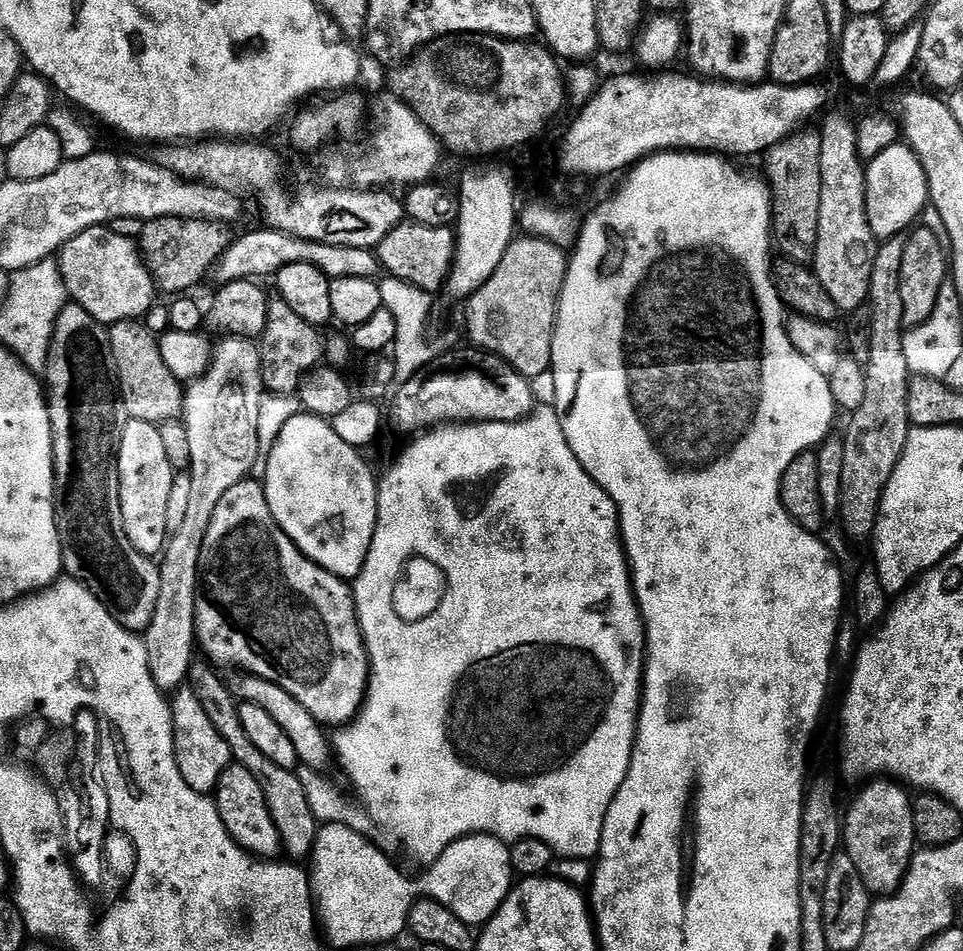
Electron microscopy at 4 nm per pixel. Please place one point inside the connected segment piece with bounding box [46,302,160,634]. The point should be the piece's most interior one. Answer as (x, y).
(85, 393)

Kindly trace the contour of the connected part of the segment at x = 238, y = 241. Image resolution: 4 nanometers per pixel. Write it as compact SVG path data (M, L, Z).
M260 226L257 232L248 232L245 236L237 235L232 245L218 258L210 273L210 280L216 286L223 286L230 282L243 280L259 281L260 276L275 277L277 272L286 266L295 264L309 264L318 266L322 274L326 274L331 281L338 278L366 278L376 280L381 275L382 265L379 255L371 248L358 246L330 246L322 242L310 242L288 232L280 232L277 228Z

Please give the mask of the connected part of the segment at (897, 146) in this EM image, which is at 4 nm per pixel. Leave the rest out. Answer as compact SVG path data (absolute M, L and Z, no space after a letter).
M897 142L890 146L890 150L882 150L882 154L878 154L878 158L874 158L867 165L864 181L868 211L867 228L875 234L877 241L891 240L907 233L908 224L915 225L924 204L926 208L929 203L928 179L924 167L907 143Z

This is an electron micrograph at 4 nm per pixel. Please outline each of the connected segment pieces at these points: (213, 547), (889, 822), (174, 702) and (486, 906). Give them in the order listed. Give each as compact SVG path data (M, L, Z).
M245 478L240 480L226 494L222 494L222 502L214 510L214 518L210 522L210 530L206 530L204 545L200 551L200 586L198 589L198 601L196 603L196 635L199 647L208 656L213 656L218 663L224 664L227 660L233 660L237 669L247 670L251 675L260 676L264 680L274 682L282 686L306 710L316 719L321 726L336 724L343 726L352 723L360 714L364 706L364 697L368 694L368 651L364 645L364 635L360 629L360 618L356 615L356 600L352 596L352 588L339 576L330 574L322 566L318 566L308 556L304 556L298 550L296 543L289 538L278 526L274 514L268 505L268 499L264 493L264 485L259 479Z
M895 779L873 780L876 781L866 785L849 808L847 805L842 820L842 848L847 856L854 858L854 866L858 866L869 893L891 894L903 882L918 848L914 800L911 795L908 797L909 789Z
M188 687L177 688L170 700L176 731L176 761L182 770L182 778L186 778L186 786L212 794L228 765L233 763L234 757L226 738L222 738L214 722L210 722L210 714L206 714L206 706L202 706L199 691L195 687Z
M473 834L455 840L443 856L427 865L425 876L412 878L412 888L419 888L419 894L427 892L426 900L442 902L462 922L483 926L496 915L504 899L514 887L512 854L509 845L496 836Z

